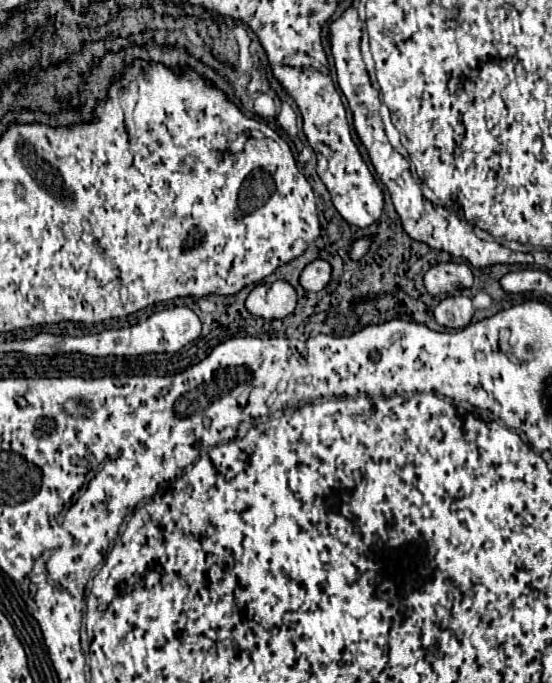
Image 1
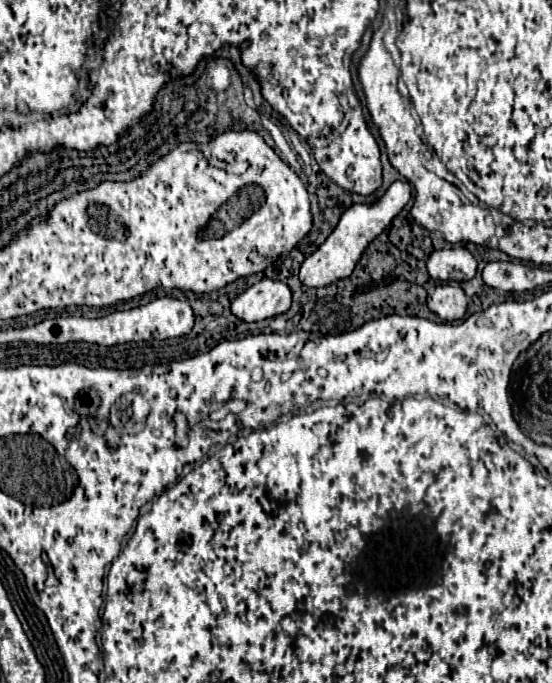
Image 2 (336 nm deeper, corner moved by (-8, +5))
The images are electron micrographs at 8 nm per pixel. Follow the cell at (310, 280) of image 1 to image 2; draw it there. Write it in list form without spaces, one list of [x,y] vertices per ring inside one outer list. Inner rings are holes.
[[[394,181],[388,191],[384,193],[384,197],[380,199],[380,203],[374,205],[352,205],[348,207],[342,217],[338,227],[330,233],[330,237],[310,255],[306,257],[306,261],[300,267],[300,281],[306,287],[324,287],[330,285],[338,279],[346,279],[352,275],[356,263],[360,261],[362,253],[366,251],[366,247],[392,223],[392,219],[404,209],[404,205],[410,201],[410,185],[406,181]]]

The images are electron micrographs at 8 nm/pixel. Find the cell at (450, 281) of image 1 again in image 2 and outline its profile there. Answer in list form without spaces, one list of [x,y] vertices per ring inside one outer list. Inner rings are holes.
[[[466,247],[434,251],[428,257],[428,273],[438,281],[468,281],[476,275],[478,261]]]

